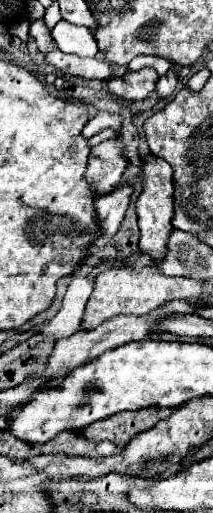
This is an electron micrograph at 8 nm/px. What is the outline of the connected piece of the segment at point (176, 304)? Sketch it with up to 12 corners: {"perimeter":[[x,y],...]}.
{"perimeter":[[171,300],[147,316],[115,316],[57,340],[37,390],[131,340],[143,340],[169,312],[195,312]]}

